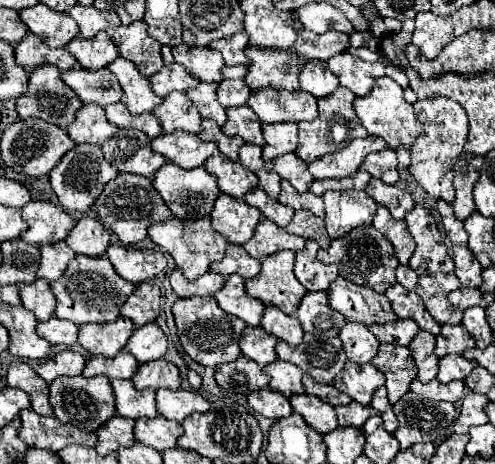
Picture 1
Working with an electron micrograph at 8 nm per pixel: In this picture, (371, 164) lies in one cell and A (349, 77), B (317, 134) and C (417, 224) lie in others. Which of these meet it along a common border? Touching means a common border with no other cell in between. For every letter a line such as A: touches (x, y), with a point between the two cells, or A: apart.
A: apart
B: apart
C: apart

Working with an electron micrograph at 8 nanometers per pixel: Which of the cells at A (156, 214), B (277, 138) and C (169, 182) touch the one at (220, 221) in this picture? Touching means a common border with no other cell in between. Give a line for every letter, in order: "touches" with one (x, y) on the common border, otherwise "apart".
A: apart
B: apart
C: touches (214, 204)

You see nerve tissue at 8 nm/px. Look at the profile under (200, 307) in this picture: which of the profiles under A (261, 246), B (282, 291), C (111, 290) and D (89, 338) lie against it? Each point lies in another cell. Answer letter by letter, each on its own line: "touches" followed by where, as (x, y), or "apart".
A: apart
B: apart
C: apart
D: apart

